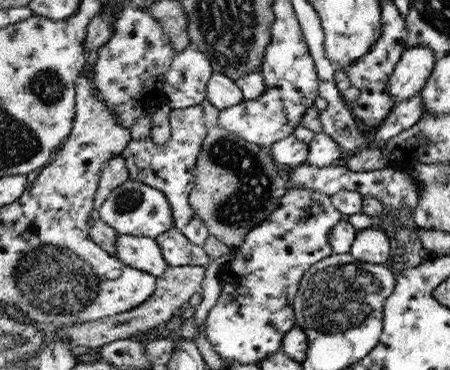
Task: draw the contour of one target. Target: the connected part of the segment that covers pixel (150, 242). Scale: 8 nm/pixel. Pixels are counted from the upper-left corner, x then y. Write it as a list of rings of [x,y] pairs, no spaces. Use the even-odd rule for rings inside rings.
[[[120,235],[117,257],[130,266],[155,274],[158,278],[166,275],[171,268],[157,238]]]

